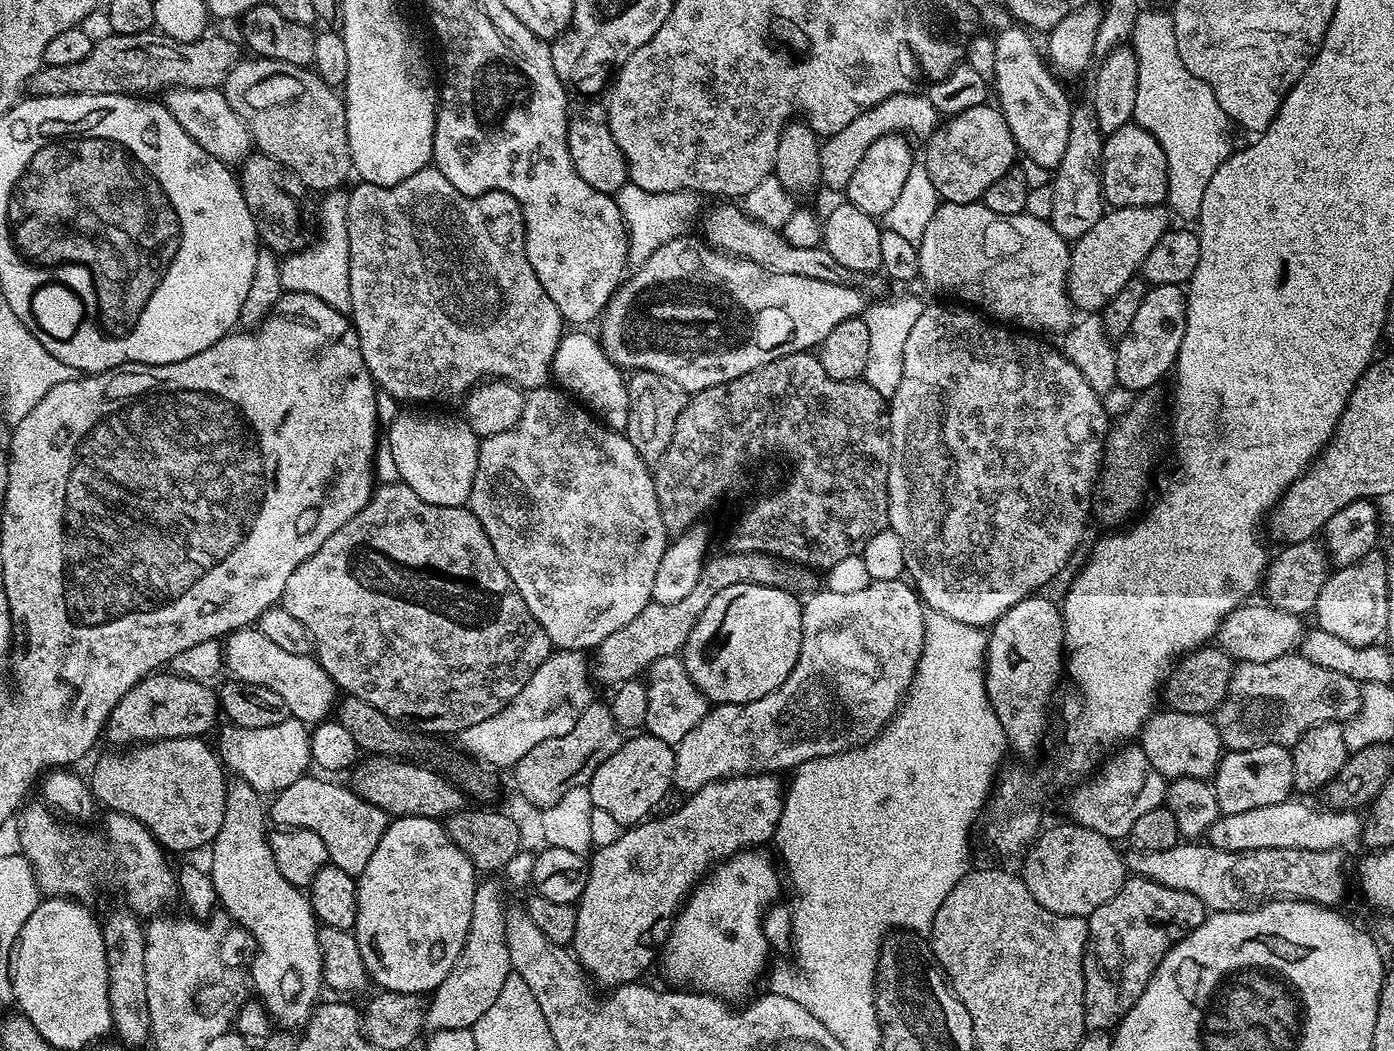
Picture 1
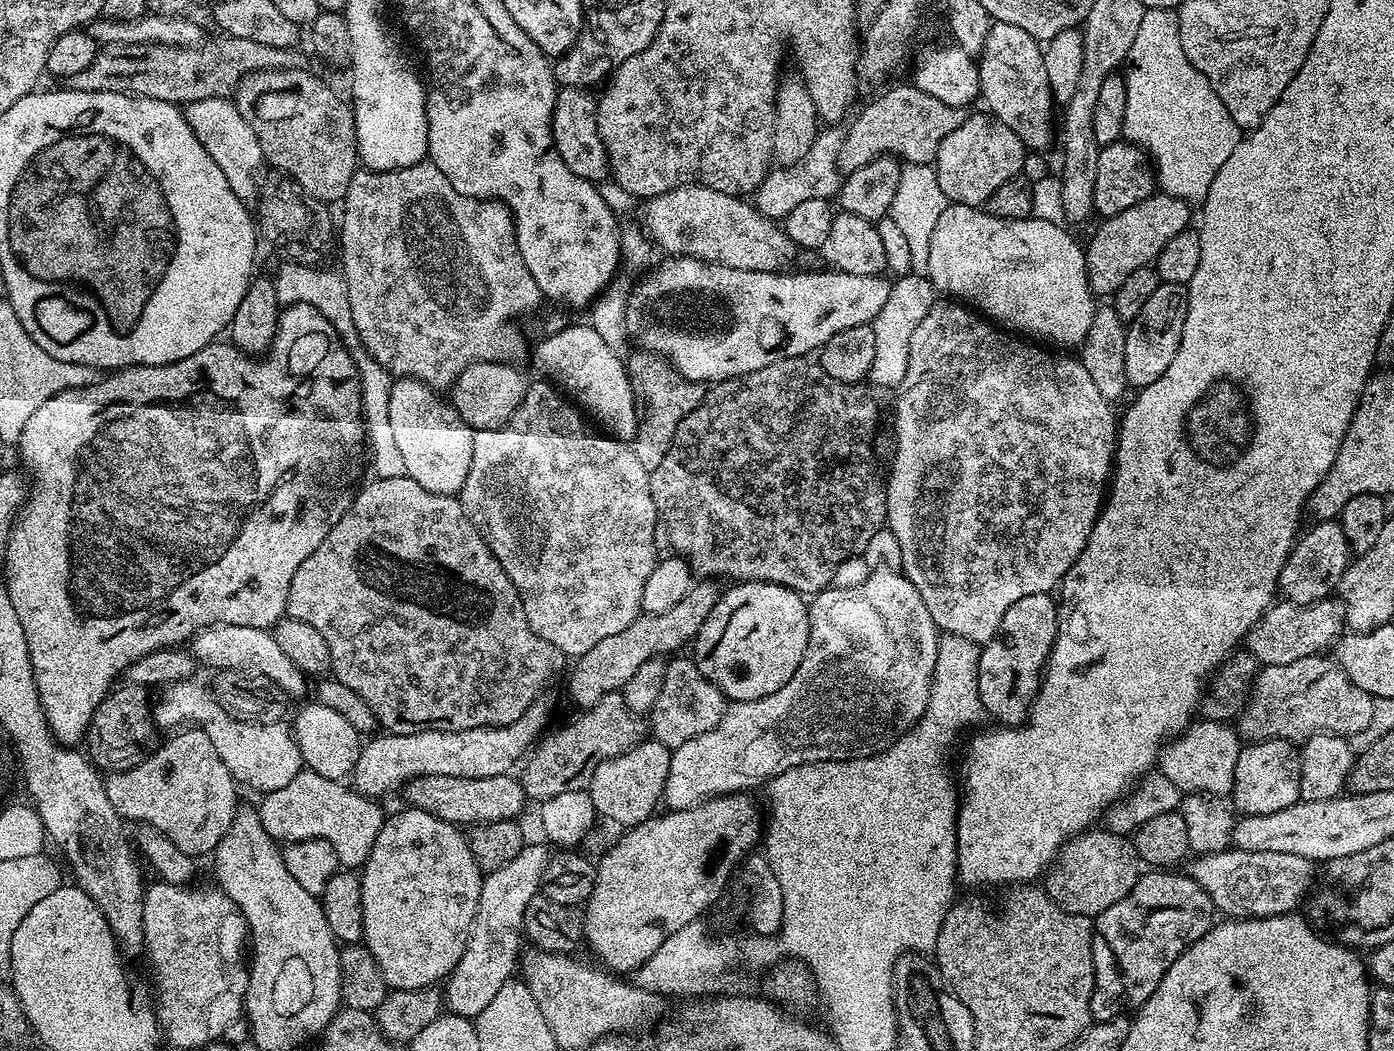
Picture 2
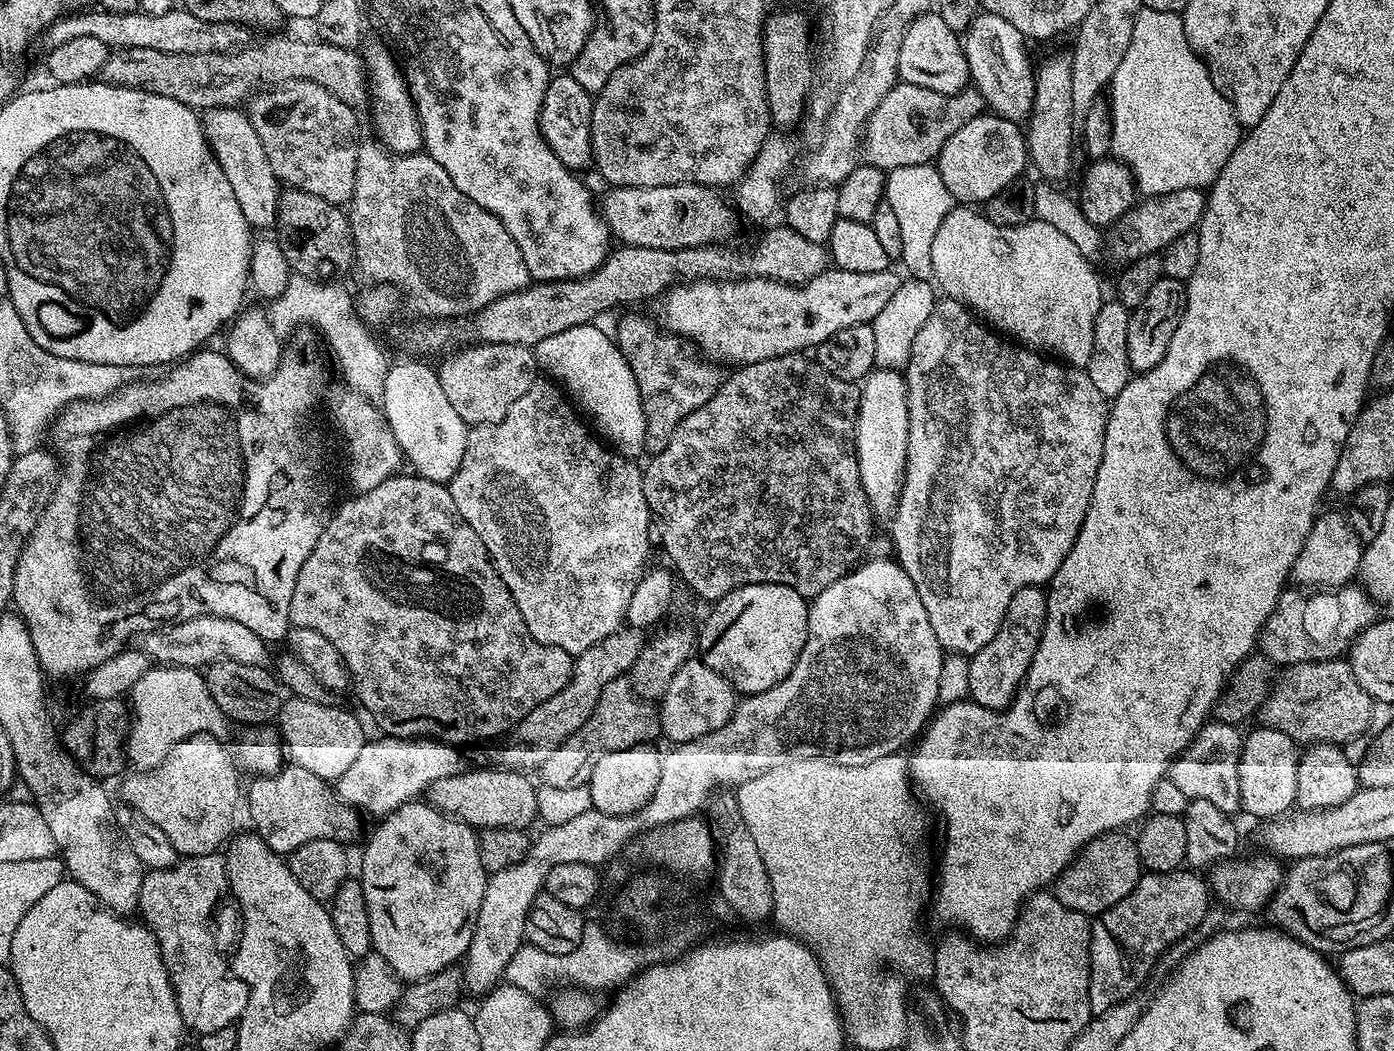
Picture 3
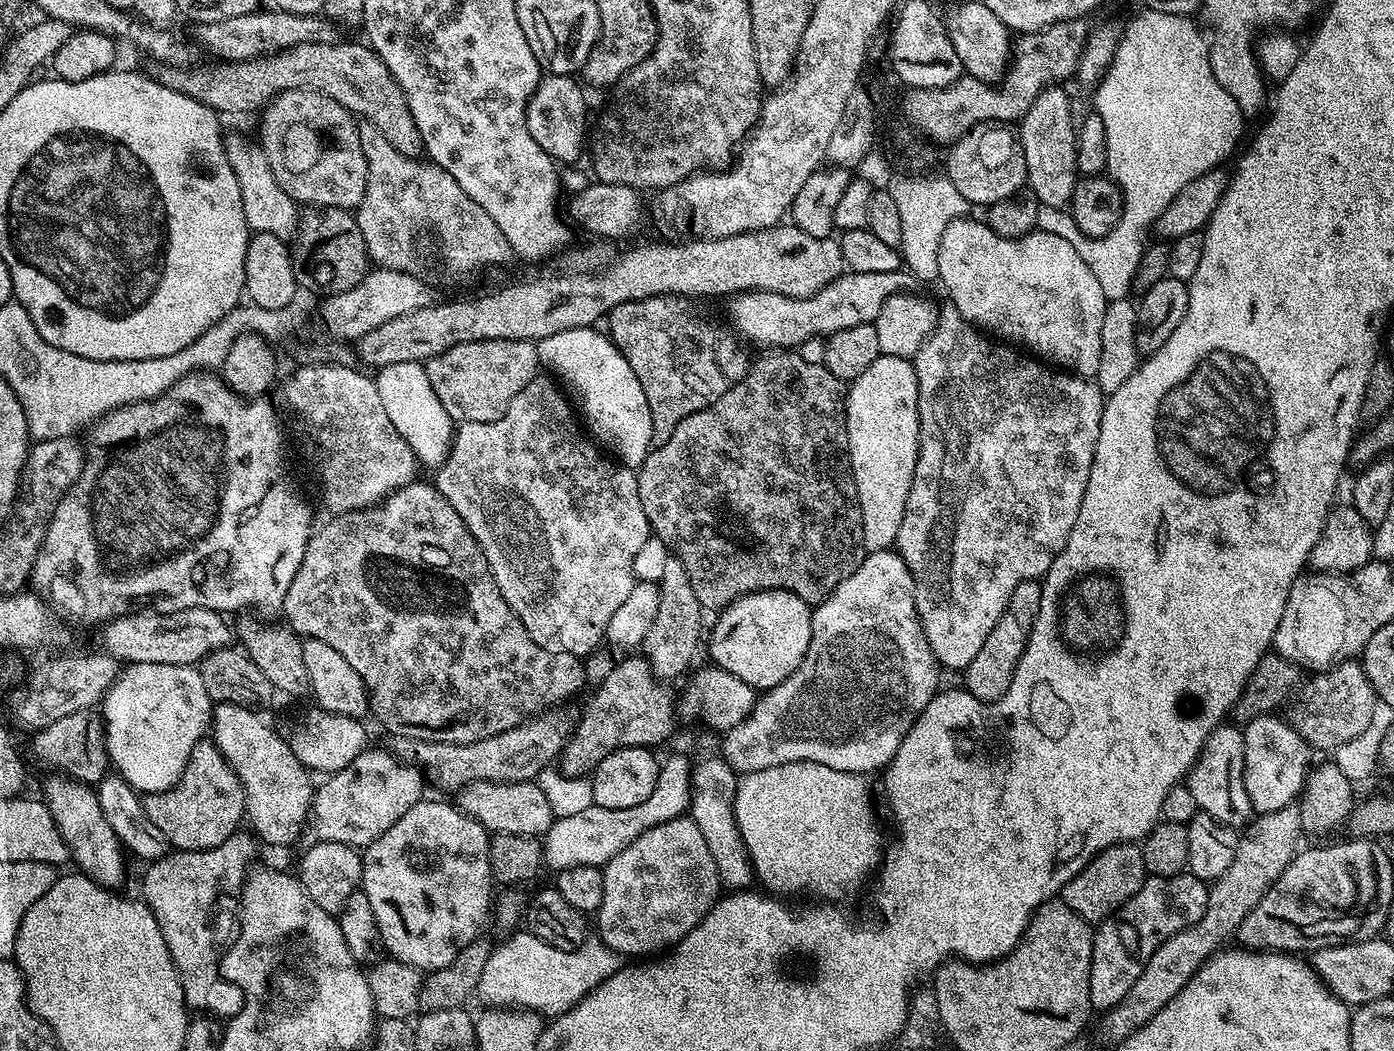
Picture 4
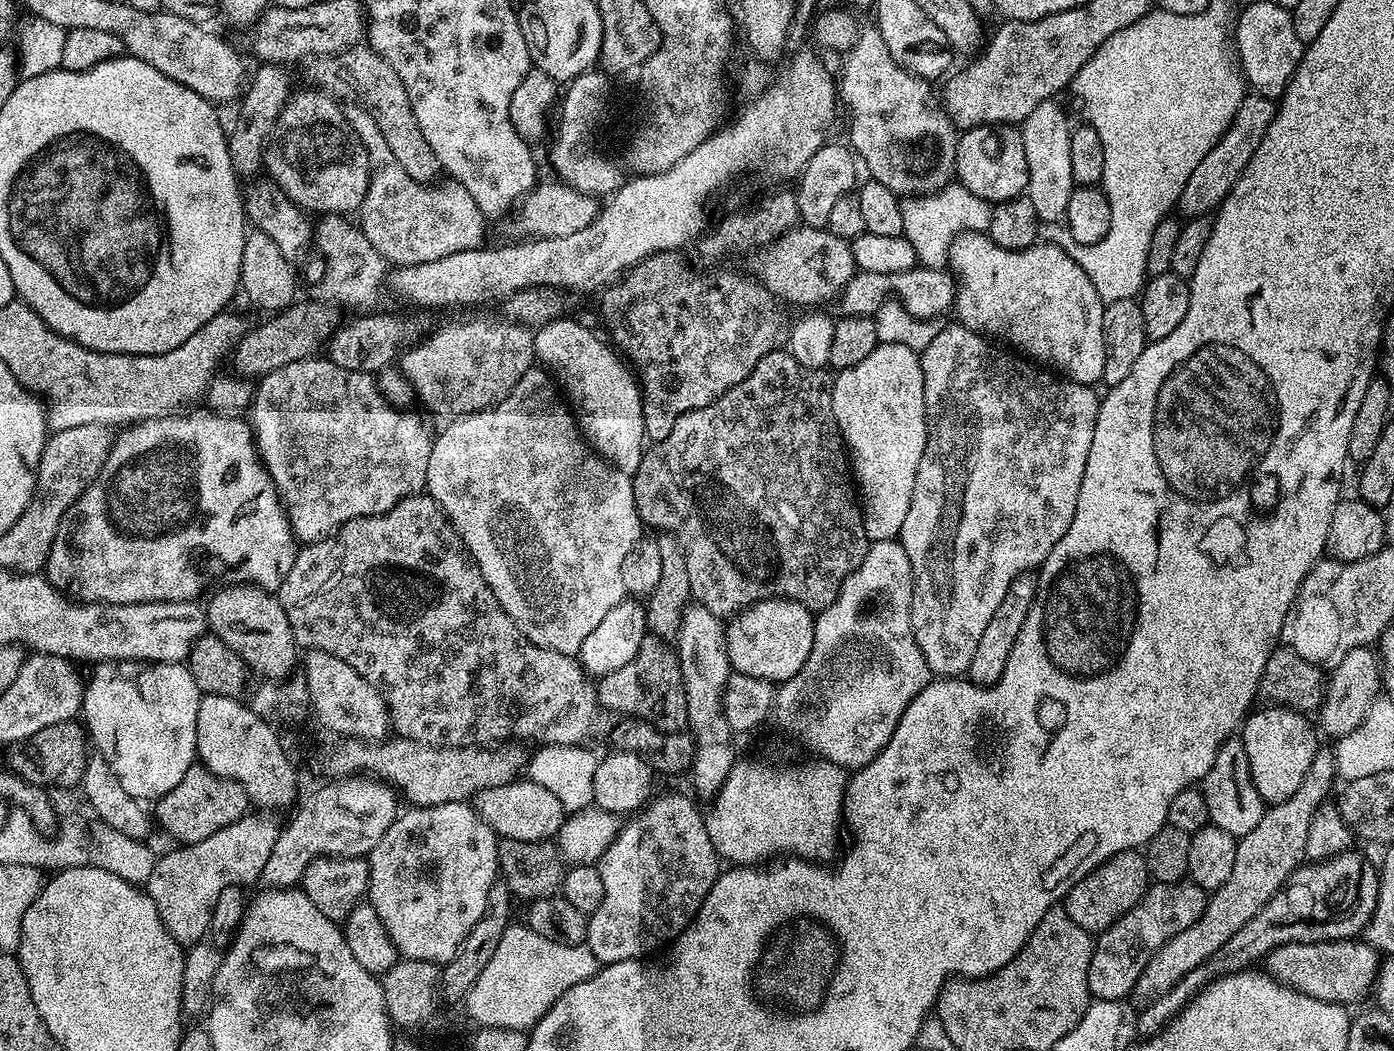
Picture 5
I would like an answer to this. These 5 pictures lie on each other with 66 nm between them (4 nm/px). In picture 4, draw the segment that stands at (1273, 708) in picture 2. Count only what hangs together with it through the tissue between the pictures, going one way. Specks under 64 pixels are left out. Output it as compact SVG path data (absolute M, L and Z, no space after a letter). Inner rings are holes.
M1355 659L1343 660L1326 672L1315 673L1311 679L1291 701L1286 713L1288 723L1302 734L1309 749L1335 750L1370 726L1370 718L1374 718L1378 710L1378 697L1374 686L1370 686L1370 678L1366 678L1363 663Z

